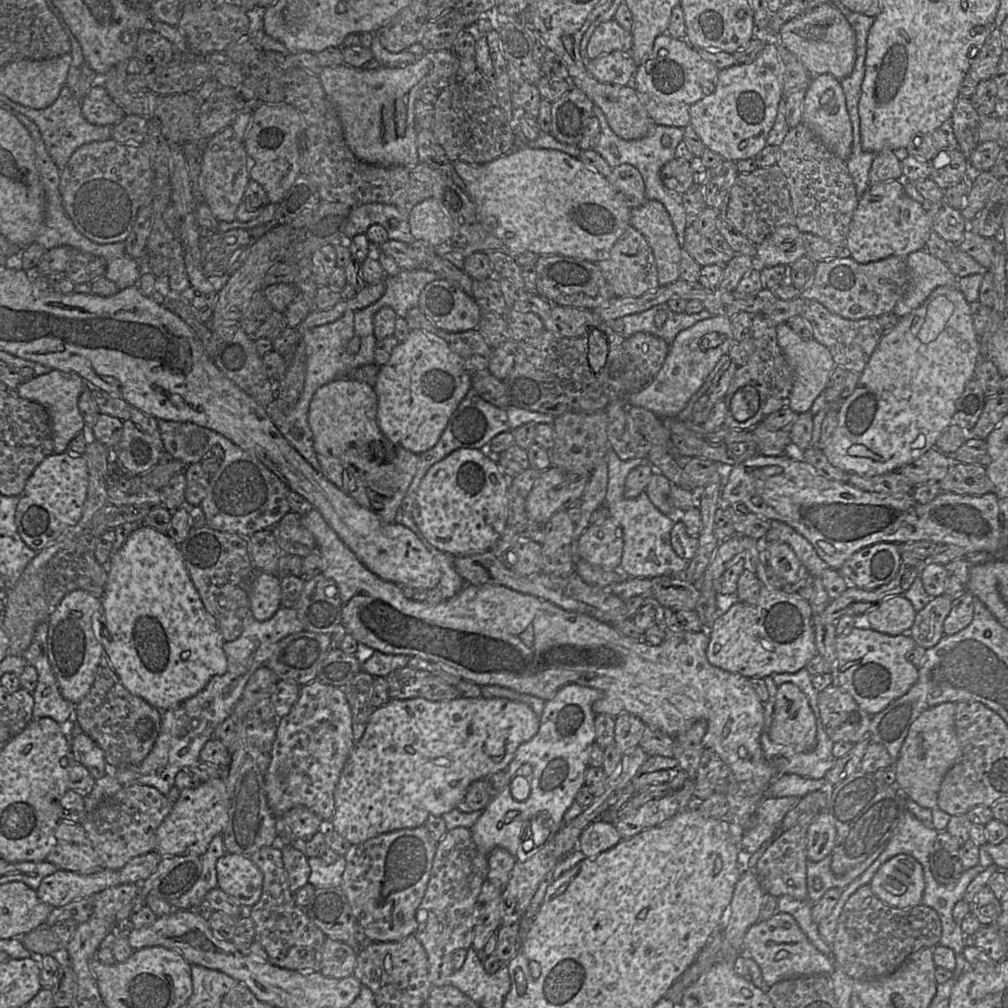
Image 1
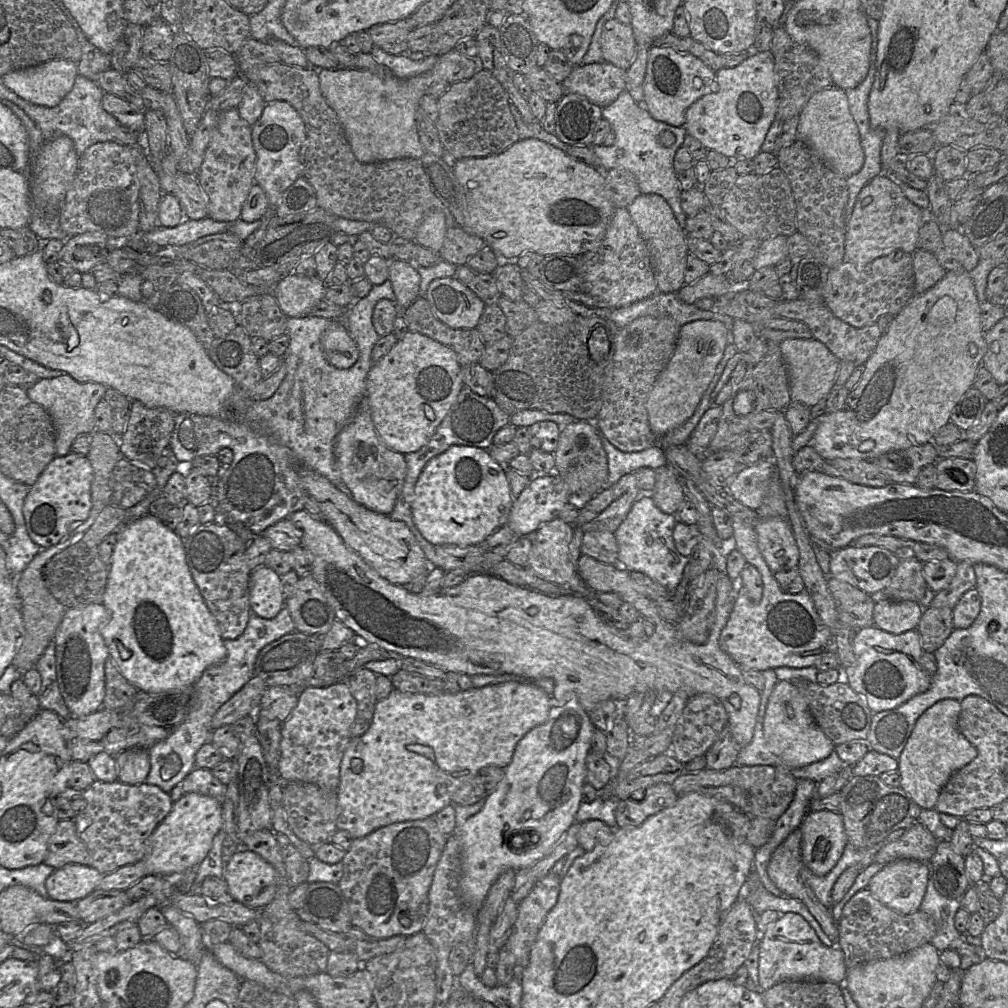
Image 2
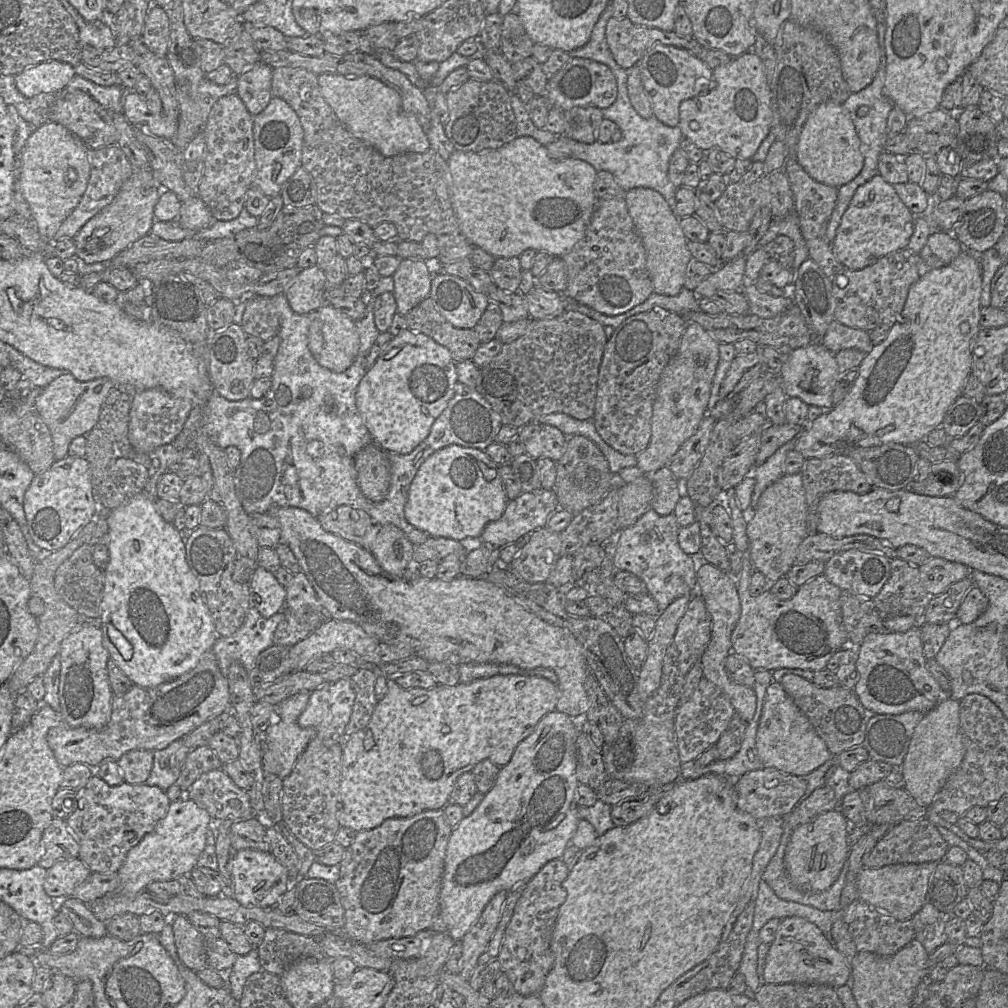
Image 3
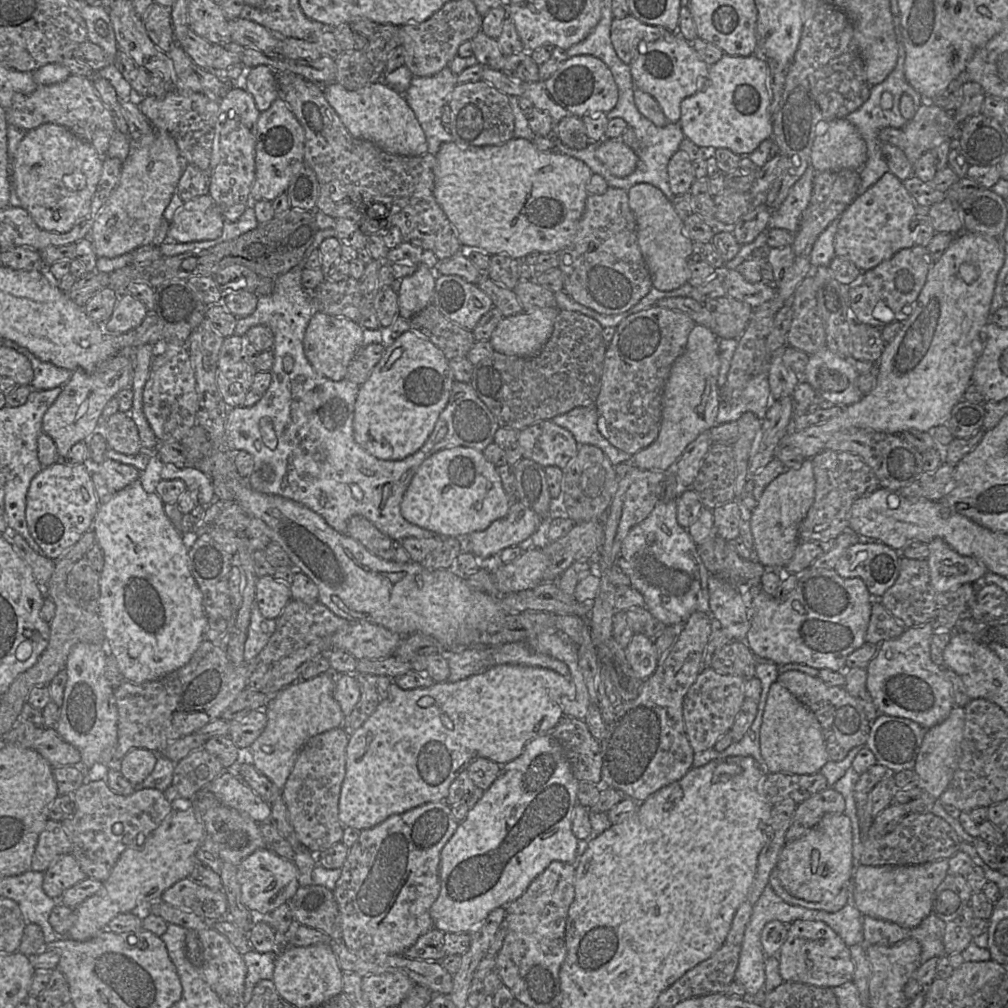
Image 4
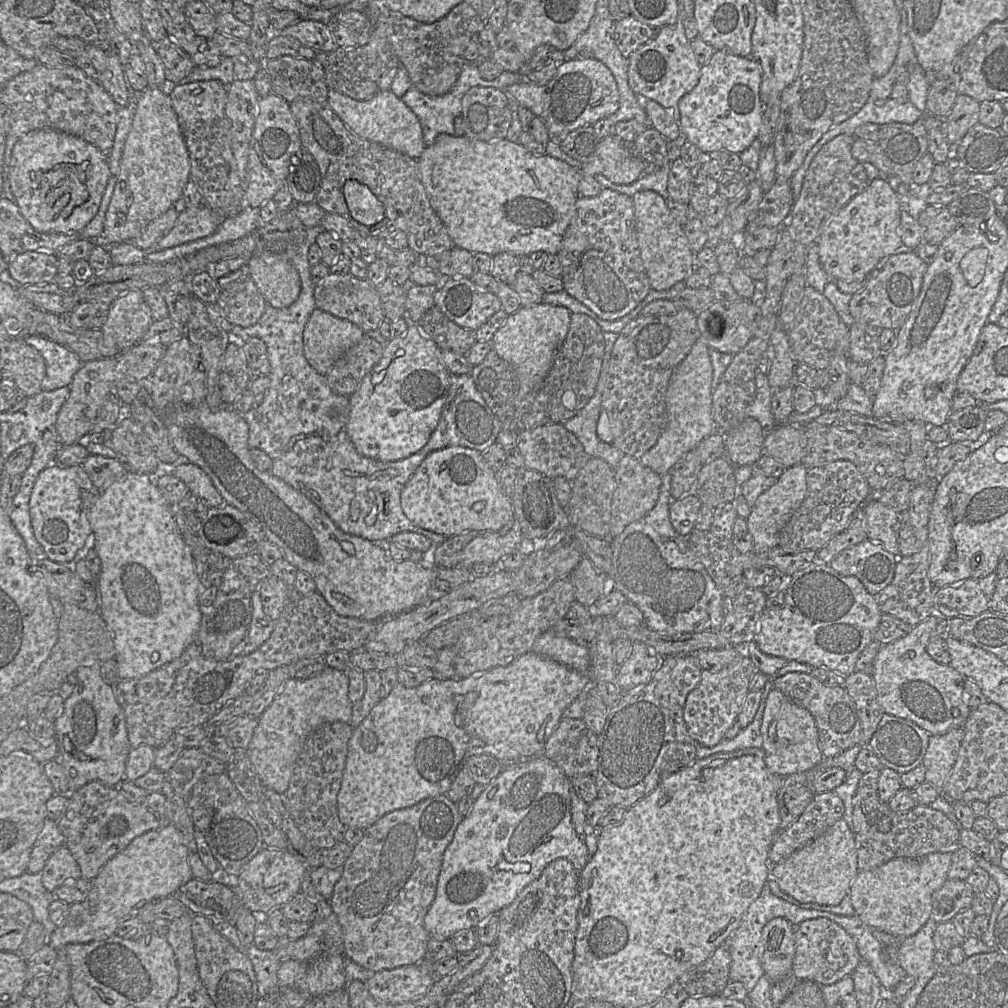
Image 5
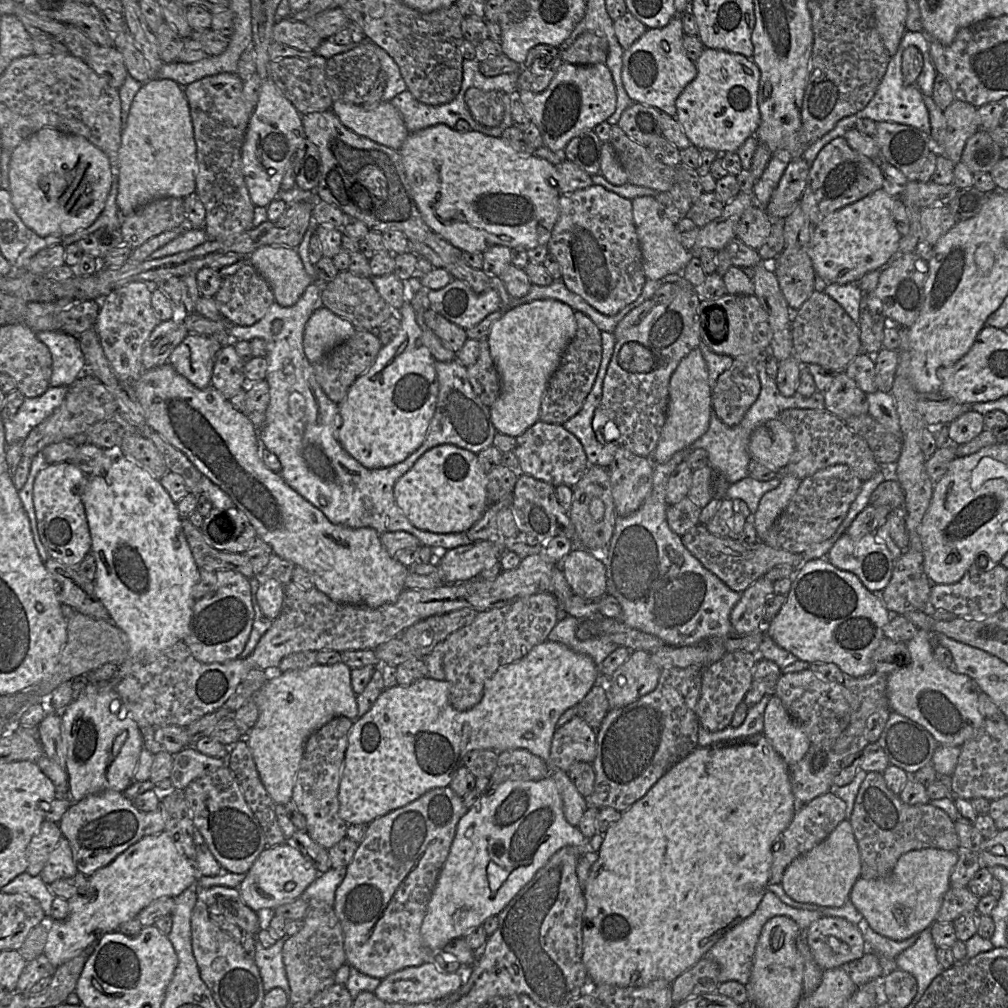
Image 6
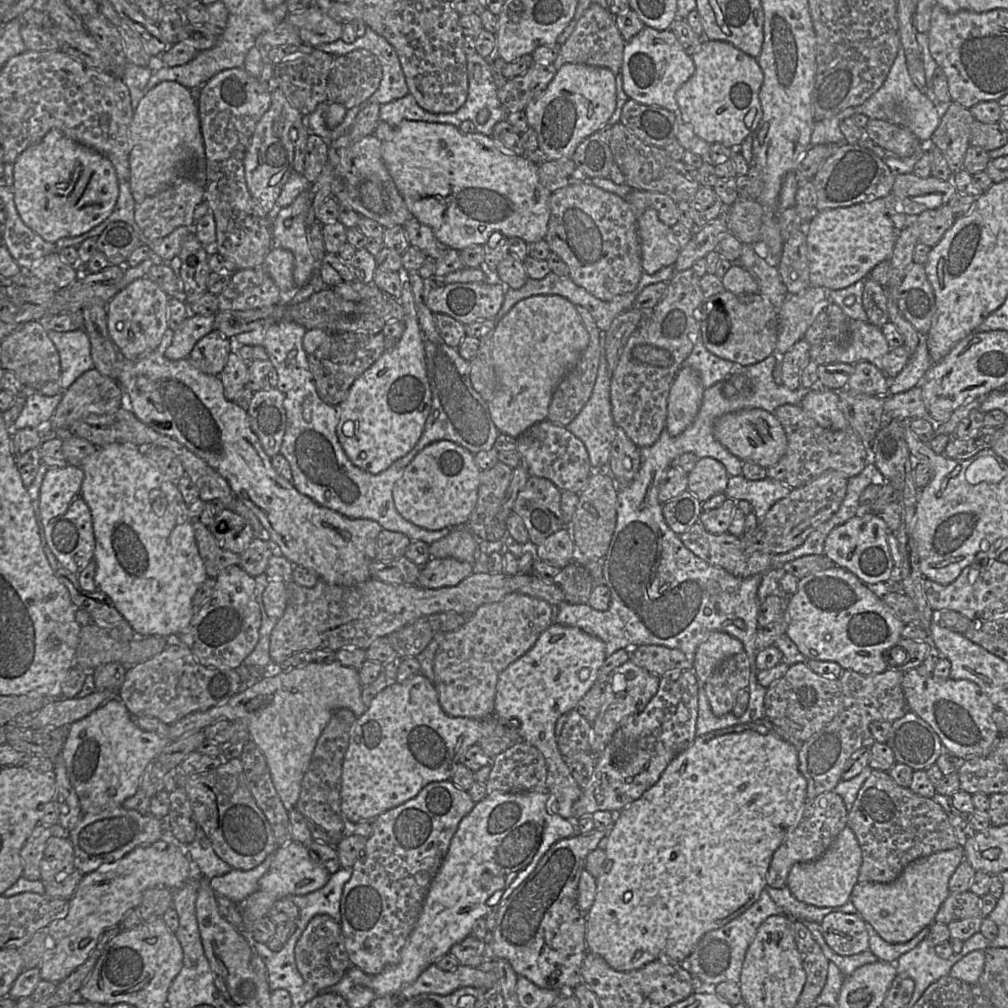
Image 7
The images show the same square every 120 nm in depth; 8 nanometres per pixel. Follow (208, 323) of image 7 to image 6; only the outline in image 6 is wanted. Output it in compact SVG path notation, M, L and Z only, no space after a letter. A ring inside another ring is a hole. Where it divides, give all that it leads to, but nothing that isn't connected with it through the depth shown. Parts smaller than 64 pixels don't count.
M161 322L150 334L142 352L142 363L149 370L168 363L172 351L189 335L183 323Z

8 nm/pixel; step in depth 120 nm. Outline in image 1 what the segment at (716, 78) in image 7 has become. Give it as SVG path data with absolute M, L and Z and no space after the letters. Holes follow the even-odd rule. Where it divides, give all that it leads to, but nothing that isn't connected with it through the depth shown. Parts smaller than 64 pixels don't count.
M766 44L757 57L748 64L735 64L720 70L714 91L690 107L690 125L705 148L720 155L723 160L738 162L754 157L766 146L767 136L774 124L782 99L783 66L777 45Z

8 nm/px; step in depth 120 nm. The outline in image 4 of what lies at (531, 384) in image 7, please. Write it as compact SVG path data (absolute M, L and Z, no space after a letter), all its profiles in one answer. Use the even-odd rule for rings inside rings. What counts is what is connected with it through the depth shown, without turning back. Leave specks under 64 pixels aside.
M557 307L540 308L504 317L490 338L493 349L509 356L539 355L553 332L559 311Z

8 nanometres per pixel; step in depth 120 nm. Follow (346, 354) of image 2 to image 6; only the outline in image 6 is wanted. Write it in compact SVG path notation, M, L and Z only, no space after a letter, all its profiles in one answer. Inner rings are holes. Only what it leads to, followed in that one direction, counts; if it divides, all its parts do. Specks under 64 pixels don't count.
M325 307L315 310L305 325L303 349L308 361L314 365L337 345L356 332L353 325Z

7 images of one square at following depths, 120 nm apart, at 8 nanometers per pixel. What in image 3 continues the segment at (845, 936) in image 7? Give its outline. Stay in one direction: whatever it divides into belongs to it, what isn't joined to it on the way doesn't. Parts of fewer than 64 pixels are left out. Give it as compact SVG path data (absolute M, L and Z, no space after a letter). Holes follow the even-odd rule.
M800 916L781 920L775 939L767 952L763 971L764 983L825 984L838 987L847 982L850 974L851 968L844 956L814 923Z

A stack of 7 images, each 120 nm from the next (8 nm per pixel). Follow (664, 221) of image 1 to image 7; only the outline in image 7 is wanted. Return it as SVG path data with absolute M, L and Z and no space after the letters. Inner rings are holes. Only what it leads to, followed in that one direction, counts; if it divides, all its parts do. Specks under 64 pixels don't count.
M648 208L637 219L642 252L642 269L649 275L674 265L680 248L671 238L671 228L658 218L657 211Z

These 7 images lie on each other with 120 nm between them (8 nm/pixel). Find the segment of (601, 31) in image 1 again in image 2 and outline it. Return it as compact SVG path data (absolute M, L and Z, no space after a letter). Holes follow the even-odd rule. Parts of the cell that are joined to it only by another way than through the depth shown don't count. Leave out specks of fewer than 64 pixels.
M615 18L606 21L601 34L601 51L604 61L627 70L636 54L636 40L631 25Z

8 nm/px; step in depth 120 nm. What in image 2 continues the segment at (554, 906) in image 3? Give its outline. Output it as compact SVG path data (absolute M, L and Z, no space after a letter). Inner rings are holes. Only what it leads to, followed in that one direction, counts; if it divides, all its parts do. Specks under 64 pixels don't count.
M549 872L518 904L518 915L505 947L514 955L513 976L520 981L530 950L547 914L557 903L561 878Z

